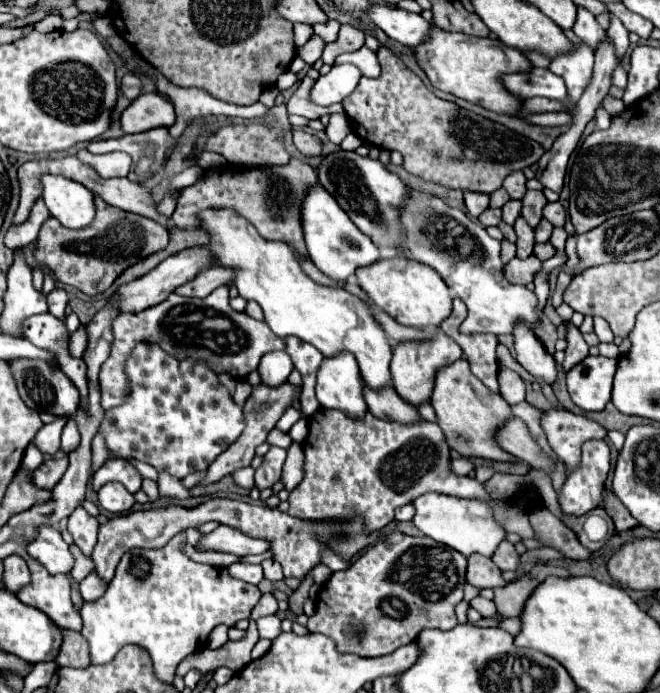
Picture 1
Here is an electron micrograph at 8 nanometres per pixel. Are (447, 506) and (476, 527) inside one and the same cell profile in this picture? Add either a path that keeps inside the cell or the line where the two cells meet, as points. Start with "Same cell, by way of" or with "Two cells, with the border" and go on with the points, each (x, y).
Same cell, by way of (458, 523)

